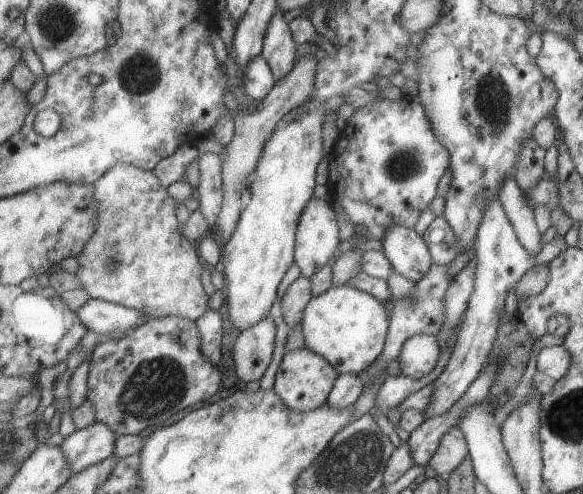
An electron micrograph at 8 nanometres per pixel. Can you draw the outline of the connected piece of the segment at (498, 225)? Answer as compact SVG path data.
M497 197L493 198L493 200L483 209L482 217L475 233L474 257L477 259L477 265L475 267L473 290L468 298L467 306L463 313L461 331L457 336L454 347L452 348L450 359L444 366L442 373L440 373L440 375L438 375L433 381L434 387L431 400L428 402L425 410L421 411L426 420L446 413L450 407L460 399L460 396L466 391L466 389L468 389L470 383L472 383L472 380L475 380L483 369L485 365L485 355L492 347L495 331L498 327L499 317L504 313L504 297L506 297L508 289L510 289L512 285L515 285L518 279L520 279L520 276L522 276L530 266L537 264L548 265L553 258L557 257L557 255L567 247L563 236L555 235L551 241L545 243L541 247L534 257L529 257L528 252L522 247L522 245L520 245L518 238L515 236L514 230L512 229L508 218L505 216L504 210Z

